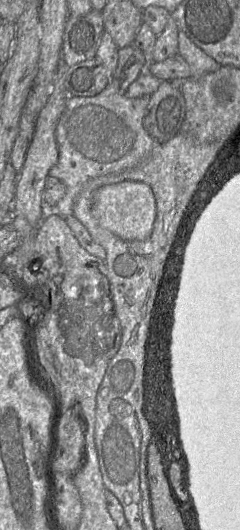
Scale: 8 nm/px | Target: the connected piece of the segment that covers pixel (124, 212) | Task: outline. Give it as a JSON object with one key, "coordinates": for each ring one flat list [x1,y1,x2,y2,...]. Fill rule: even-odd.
{"coordinates":[[140,181,104,185,93,193,92,214,102,227,123,240,145,240,151,234,156,218,155,198,150,186]]}

